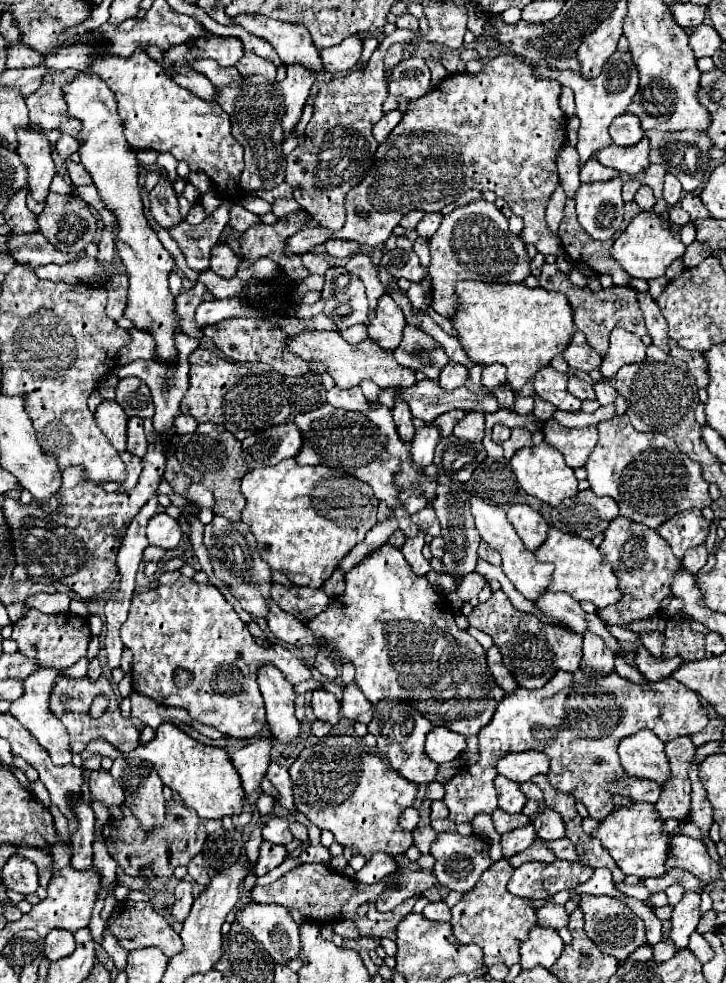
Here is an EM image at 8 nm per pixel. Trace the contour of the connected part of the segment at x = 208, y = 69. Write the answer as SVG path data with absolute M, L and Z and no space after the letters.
M197 60L195 64L195 70L205 74L217 88L223 88L223 86L229 86L235 82L235 78L239 78L239 72L235 66L231 68L223 68L219 66L215 60Z

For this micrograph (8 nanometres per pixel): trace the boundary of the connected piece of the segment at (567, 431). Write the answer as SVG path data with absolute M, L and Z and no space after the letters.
M547 420L543 422L543 436L545 442L553 448L557 448L563 456L565 462L571 468L581 468L585 466L589 454L595 448L597 442L597 428L587 426L587 428L565 428L557 420Z

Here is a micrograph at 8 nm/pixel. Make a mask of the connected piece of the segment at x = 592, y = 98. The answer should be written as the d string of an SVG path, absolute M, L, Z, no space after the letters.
M615 52L605 62L601 74L597 78L591 78L591 80L585 80L581 74L571 70L553 70L546 67L545 64L535 65L534 68L537 78L561 80L561 84L569 86L575 92L575 104L577 104L575 114L581 120L581 126L579 126L579 132L577 132L579 134L577 152L579 152L579 158L581 158L579 166L583 166L597 150L611 144L607 128L619 114L623 114L627 110L627 106L631 104L631 100L633 100L633 96L639 88L639 74L637 74L637 68L633 66L631 54L629 52Z

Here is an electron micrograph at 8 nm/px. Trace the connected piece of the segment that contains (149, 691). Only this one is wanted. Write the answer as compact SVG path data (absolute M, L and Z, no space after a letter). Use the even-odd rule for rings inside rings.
M185 576L169 586L135 592L129 616L121 626L121 640L133 652L135 692L165 706L185 708L191 718L233 738L253 738L267 726L257 688L257 668L261 664L279 668L289 684L299 684L313 676L283 646L257 644L245 622L211 582L197 584ZM175 668L185 668L195 676L187 688L173 684Z

